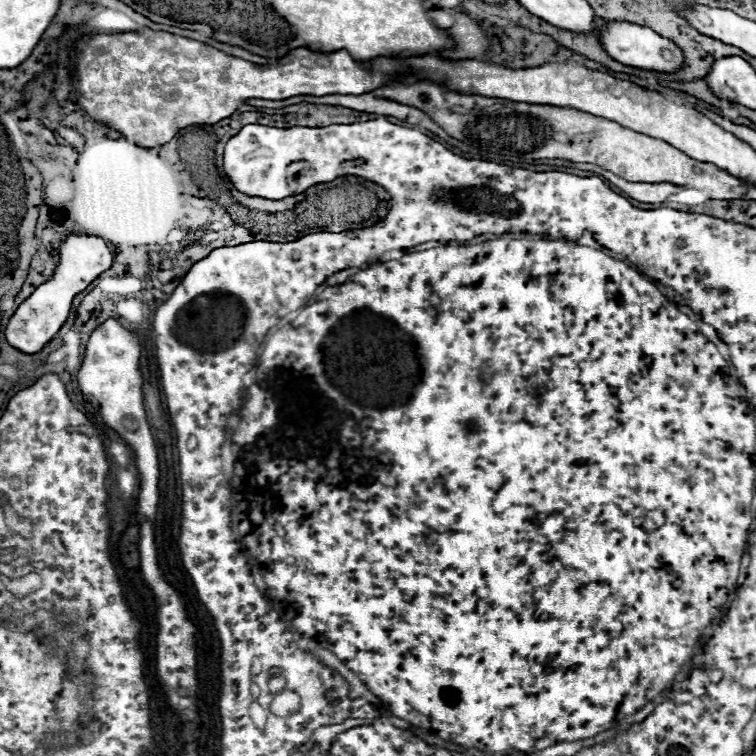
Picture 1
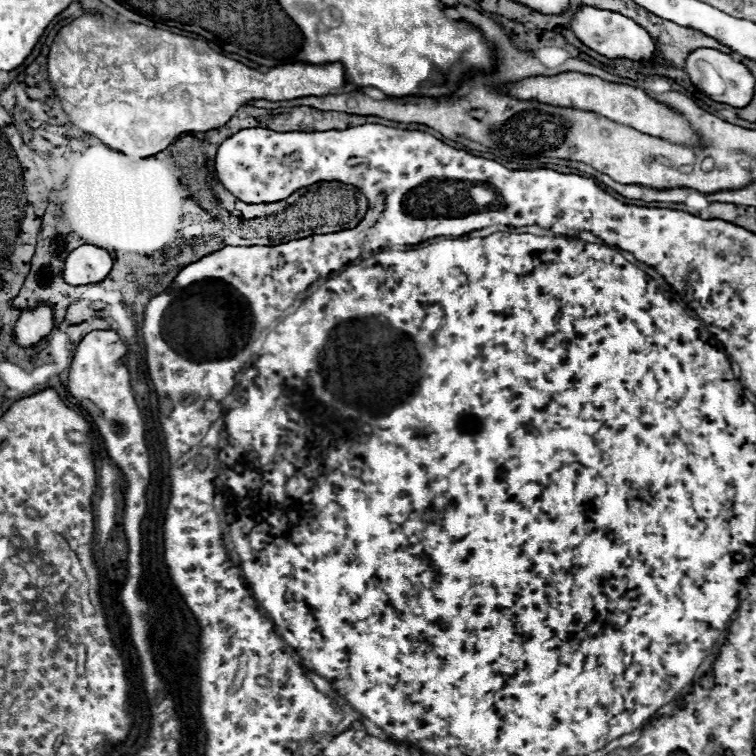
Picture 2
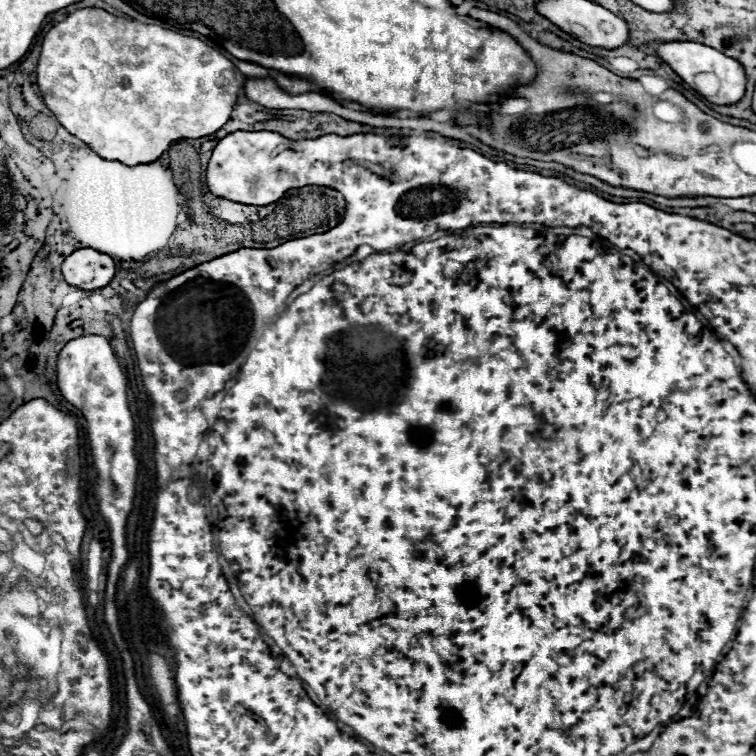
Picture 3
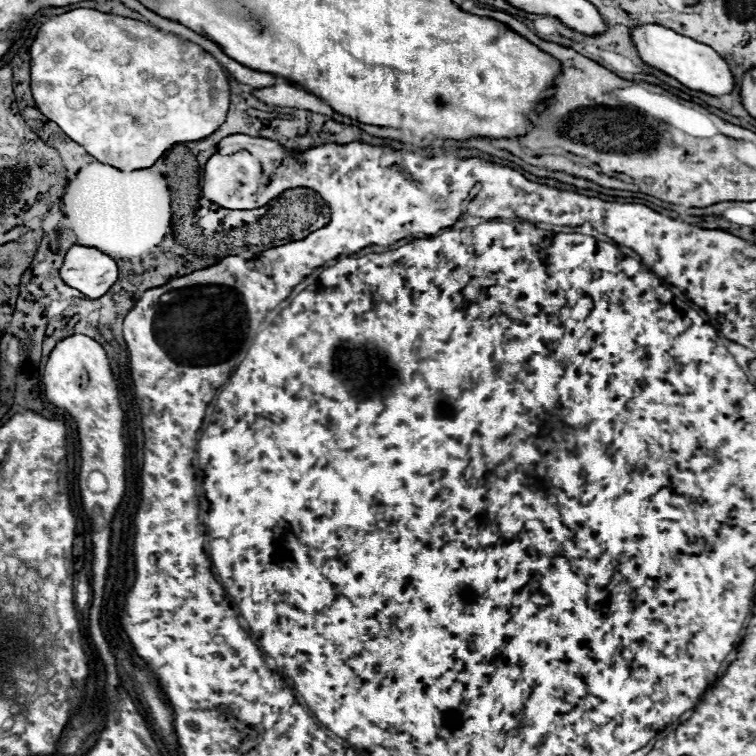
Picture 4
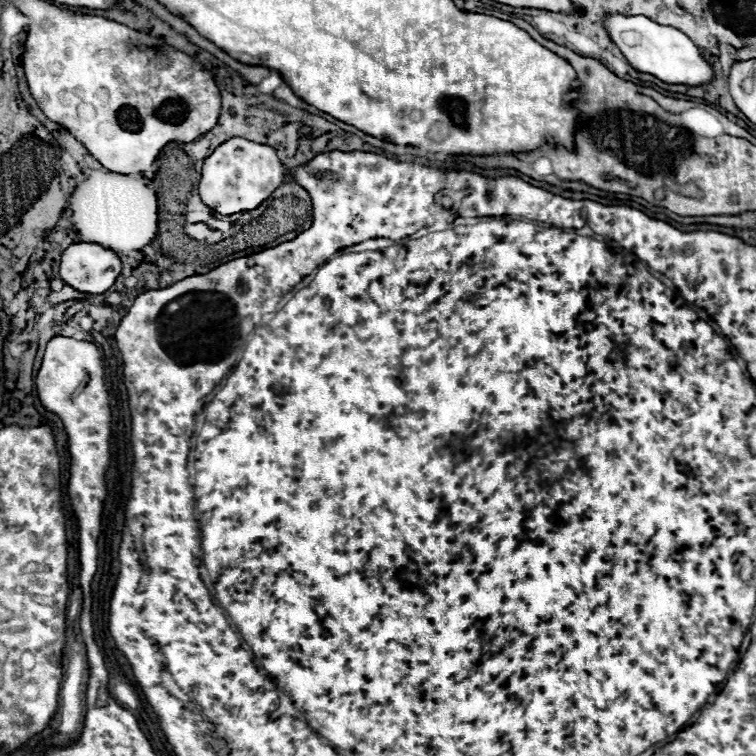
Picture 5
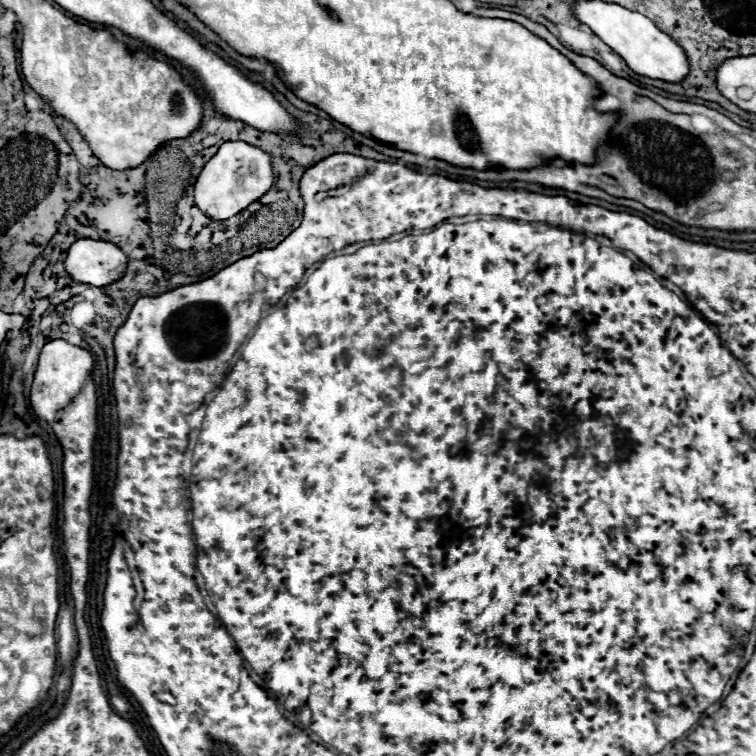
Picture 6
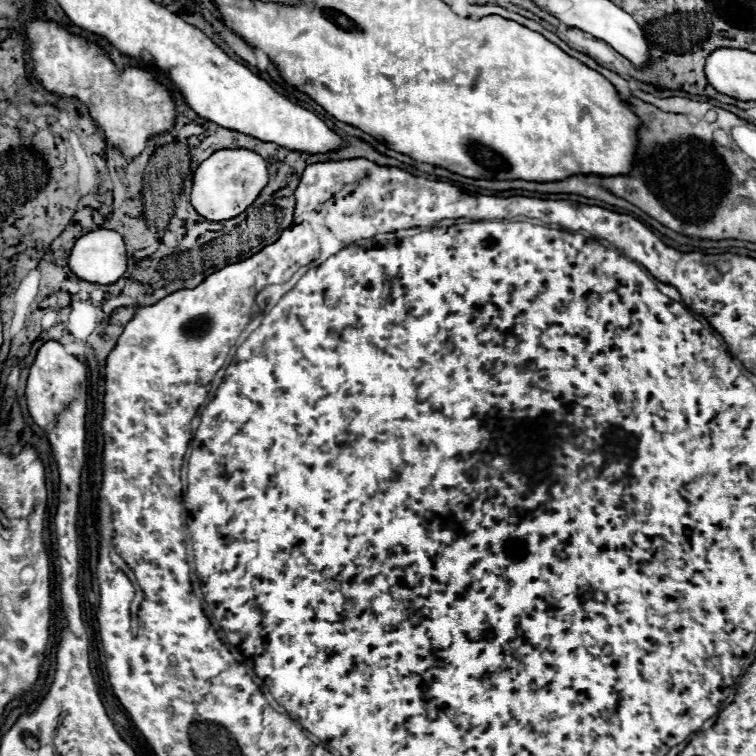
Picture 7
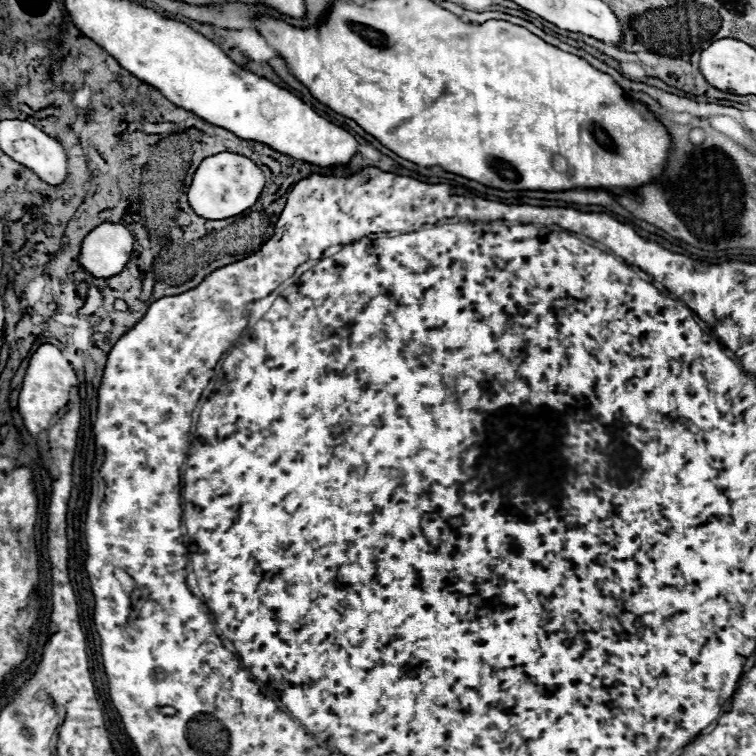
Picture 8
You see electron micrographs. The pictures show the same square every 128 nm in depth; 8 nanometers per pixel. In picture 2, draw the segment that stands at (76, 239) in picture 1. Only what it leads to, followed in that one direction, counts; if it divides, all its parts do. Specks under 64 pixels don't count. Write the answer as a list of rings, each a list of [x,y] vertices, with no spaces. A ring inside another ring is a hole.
[[[82,244],[66,256],[64,280],[70,286],[86,286],[100,282],[112,270],[112,258],[104,248]],[[38,304],[30,310],[20,312],[14,326],[14,342],[22,348],[32,348],[54,328],[54,310],[48,304]]]

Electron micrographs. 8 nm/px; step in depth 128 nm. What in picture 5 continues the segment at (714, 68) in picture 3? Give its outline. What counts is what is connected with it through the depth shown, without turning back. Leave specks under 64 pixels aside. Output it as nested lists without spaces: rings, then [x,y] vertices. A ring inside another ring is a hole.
[[[624,14],[606,16],[604,24],[610,38],[616,42],[616,46],[622,50],[622,54],[636,70],[648,72],[670,84],[702,86],[712,82],[714,78],[712,64],[702,56],[700,48],[680,30],[672,26],[662,26],[646,16],[624,16]]]

